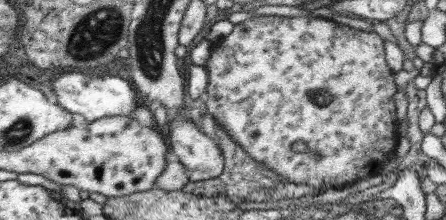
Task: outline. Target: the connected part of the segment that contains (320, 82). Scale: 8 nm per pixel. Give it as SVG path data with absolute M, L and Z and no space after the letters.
M253 16L250 19L241 21L240 23L233 24L232 30L229 34L225 35L211 46L209 52L209 59L207 59L207 65L204 67L207 72L207 85L205 88L205 112L211 116L214 123L219 123L220 128L224 129L224 132L230 136L230 138L245 152L250 155L257 163L262 163L267 169L282 175L289 183L304 183L305 185L312 185L313 187L319 187L320 185L325 188L339 187L347 184L353 184L355 181L365 179L365 177L372 176L374 174L381 173L381 168L385 161L388 161L390 153L394 151L397 142L397 117L395 116L395 104L393 104L393 93L395 93L397 76L387 67L387 63L384 63L383 54L383 42L382 39L374 32L365 32L362 30L352 29L347 25L343 25L333 20L326 20L325 18L310 18L309 16L300 17L283 17L283 16Z

